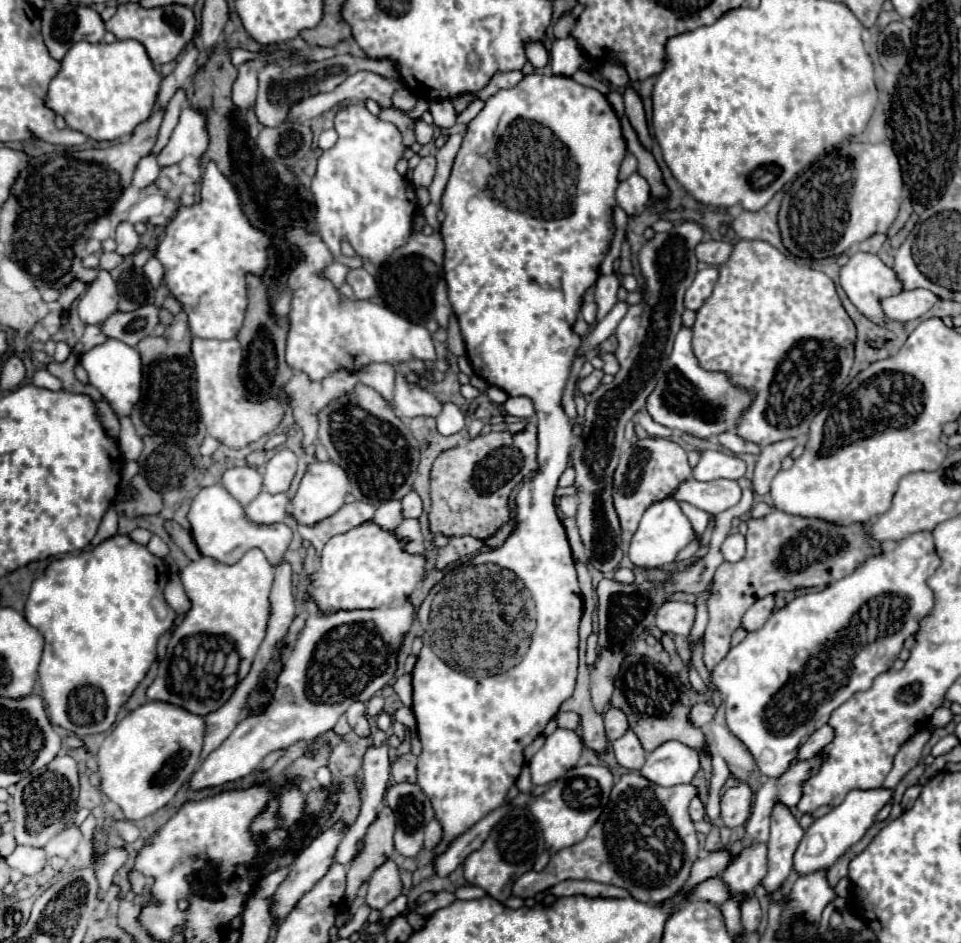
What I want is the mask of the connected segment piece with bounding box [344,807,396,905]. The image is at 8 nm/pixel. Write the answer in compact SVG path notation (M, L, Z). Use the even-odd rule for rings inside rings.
M382 807L382 811L378 811L376 821L368 827L366 835L364 835L364 849L360 849L360 853L354 855L354 859L350 861L350 881L346 881L346 893L344 893L344 901L350 905L360 889L360 885L372 875L372 871L382 865L394 851L394 835L396 829L396 817L392 813L392 809Z

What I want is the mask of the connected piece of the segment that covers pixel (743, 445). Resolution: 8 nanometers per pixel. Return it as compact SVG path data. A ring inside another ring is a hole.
M722 433L718 439L720 439L720 443L722 443L726 449L730 449L730 451L736 453L736 455L742 455L742 453L754 453L754 455L758 455L758 453L760 453L760 447L758 447L756 443L744 441L744 439L738 437L736 433Z

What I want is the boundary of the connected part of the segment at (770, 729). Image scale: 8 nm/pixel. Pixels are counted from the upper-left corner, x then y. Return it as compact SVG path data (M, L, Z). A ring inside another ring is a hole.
M912 533L894 547L882 547L878 555L872 555L854 573L822 591L792 599L784 609L772 613L762 629L748 633L742 643L730 647L728 655L712 671L712 683L722 695L728 729L748 747L764 775L782 775L796 757L798 747L828 721L836 707L854 693L868 689L880 673L892 667L904 641L918 631L920 621L934 607L928 579L938 565L940 557L934 549L932 533Z

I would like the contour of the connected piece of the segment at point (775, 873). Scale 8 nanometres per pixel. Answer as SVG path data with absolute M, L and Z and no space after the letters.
M776 805L772 813L770 839L768 839L768 873L762 881L768 897L782 887L786 877L792 871L792 855L804 835L804 829L798 825L796 817L788 807Z

